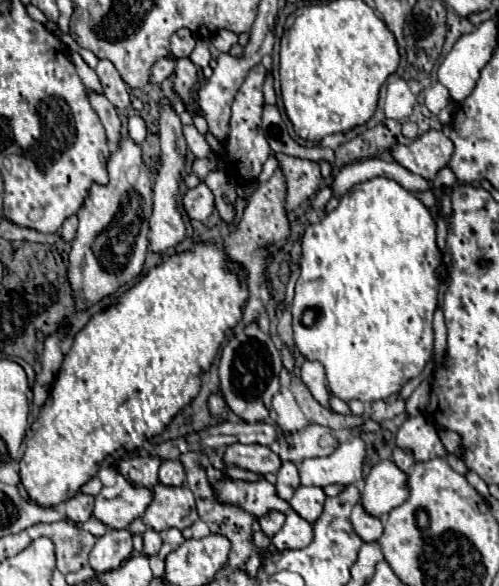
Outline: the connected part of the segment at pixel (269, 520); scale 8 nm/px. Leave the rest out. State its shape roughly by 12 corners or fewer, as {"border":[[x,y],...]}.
{"border":[[269,512],[259,518],[261,530],[273,538],[285,522],[285,514]]}

